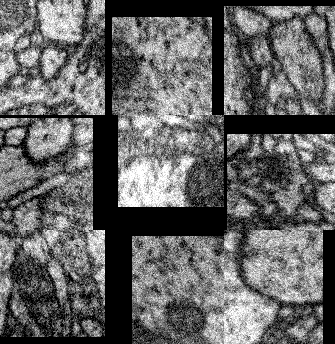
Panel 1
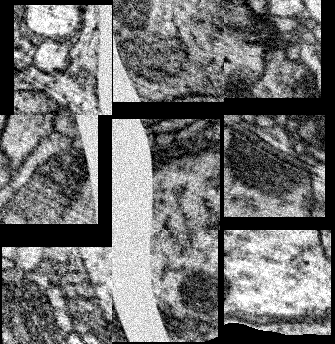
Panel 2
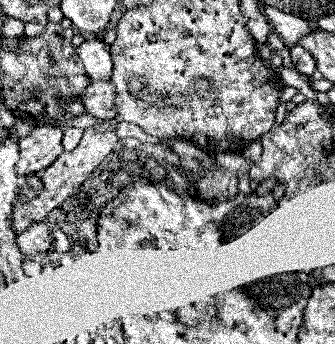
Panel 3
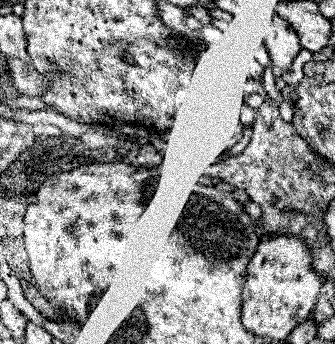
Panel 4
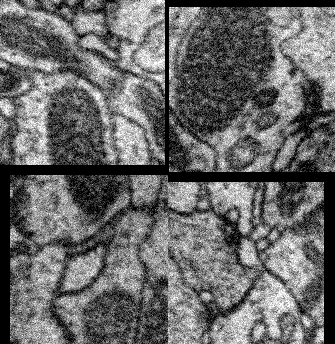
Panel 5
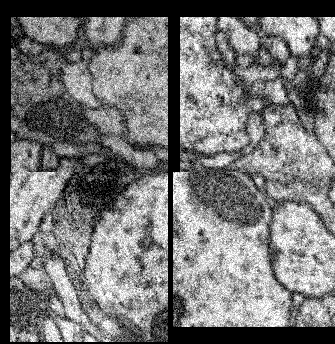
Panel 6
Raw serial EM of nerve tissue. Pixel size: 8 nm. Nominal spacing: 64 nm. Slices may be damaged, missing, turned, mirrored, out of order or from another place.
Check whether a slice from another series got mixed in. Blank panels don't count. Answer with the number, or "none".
5

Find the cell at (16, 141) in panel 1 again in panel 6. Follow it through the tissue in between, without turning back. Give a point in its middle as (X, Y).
(51, 161)

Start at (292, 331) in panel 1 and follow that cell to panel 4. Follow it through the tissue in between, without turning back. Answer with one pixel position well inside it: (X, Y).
(300, 337)

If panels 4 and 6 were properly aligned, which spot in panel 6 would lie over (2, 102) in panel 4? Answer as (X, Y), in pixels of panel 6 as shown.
(63, 138)

